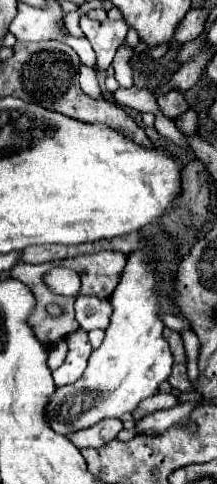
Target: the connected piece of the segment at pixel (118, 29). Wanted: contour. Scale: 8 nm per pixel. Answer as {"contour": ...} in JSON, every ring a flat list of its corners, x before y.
{"contour":[[81,16,81,30,97,54,97,66,105,70,113,62,113,56,123,44,129,28,121,20,97,22,89,20,87,16]]}

